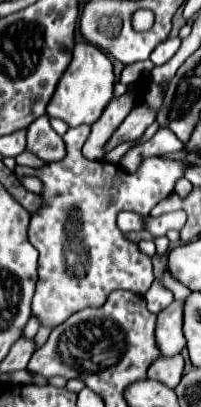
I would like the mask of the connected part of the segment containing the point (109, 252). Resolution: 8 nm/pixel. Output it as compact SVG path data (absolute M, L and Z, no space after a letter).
M80 125L74 129L68 129L64 135L64 143L68 147L68 155L62 161L48 163L40 169L30 167L16 167L16 177L38 177L44 183L44 207L32 215L28 237L30 243L38 249L40 261L38 261L38 283L36 293L32 299L32 313L40 317L42 325L56 327L62 321L66 321L72 313L84 307L100 307L108 293L114 289L128 289L136 295L144 295L146 289L154 281L152 263L150 257L142 255L138 251L138 245L128 243L124 237L120 237L120 229L116 227L116 213L118 211L134 211L146 216L154 209L158 201L162 201L168 193L172 193L174 183L178 177L182 177L184 163L170 161L162 157L150 157L144 159L140 169L136 173L122 171L120 165L112 165L106 161L90 161L82 155L82 145L90 135L90 125Z

